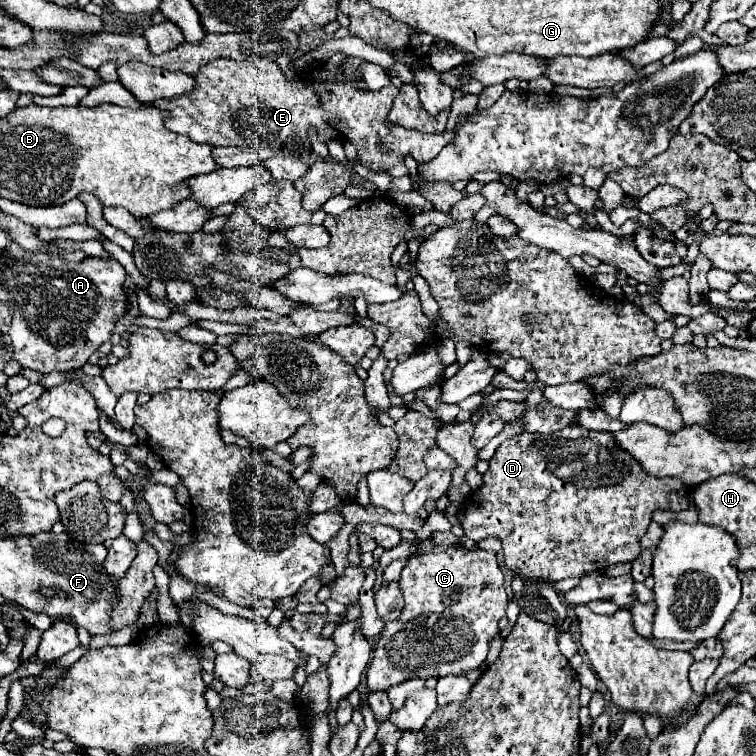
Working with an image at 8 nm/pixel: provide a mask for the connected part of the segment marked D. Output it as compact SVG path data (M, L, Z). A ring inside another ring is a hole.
M570 424L568 428L562 428L560 432L552 432L550 438L540 440L540 436L528 436L528 432L518 434L506 442L500 444L500 448L496 450L496 454L490 460L490 468L484 474L484 484L468 496L466 506L464 506L464 520L462 520L462 528L466 532L468 538L472 540L484 540L488 536L498 536L502 542L502 552L504 552L504 568L510 570L514 576L520 572L528 578L534 580L546 580L546 582L558 582L570 576L584 576L588 572L602 572L612 564L618 562L632 562L636 560L636 556L642 552L640 548L640 536L646 532L646 528L652 522L652 512L654 510L684 510L688 508L688 486L680 480L680 478L656 478L656 476L648 476L640 464L628 456L624 450L620 450L612 436L608 432L596 432L596 430L586 430L580 428L578 424Z

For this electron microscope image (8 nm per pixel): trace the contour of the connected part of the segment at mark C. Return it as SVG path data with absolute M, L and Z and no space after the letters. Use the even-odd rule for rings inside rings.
M434 546L432 552L426 554L412 554L402 568L400 578L400 592L406 596L406 604L400 616L394 622L386 622L378 648L372 654L372 662L366 674L366 688L388 690L394 684L400 684L408 678L440 678L442 676L462 676L468 670L476 670L484 664L488 656L490 642L500 632L498 620L506 614L504 608L508 604L508 596L504 590L504 574L498 566L496 552L476 550L470 552L464 546Z

